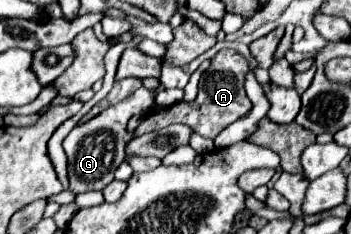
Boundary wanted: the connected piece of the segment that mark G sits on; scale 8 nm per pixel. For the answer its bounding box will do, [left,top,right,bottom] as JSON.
[64,88,156,194]

